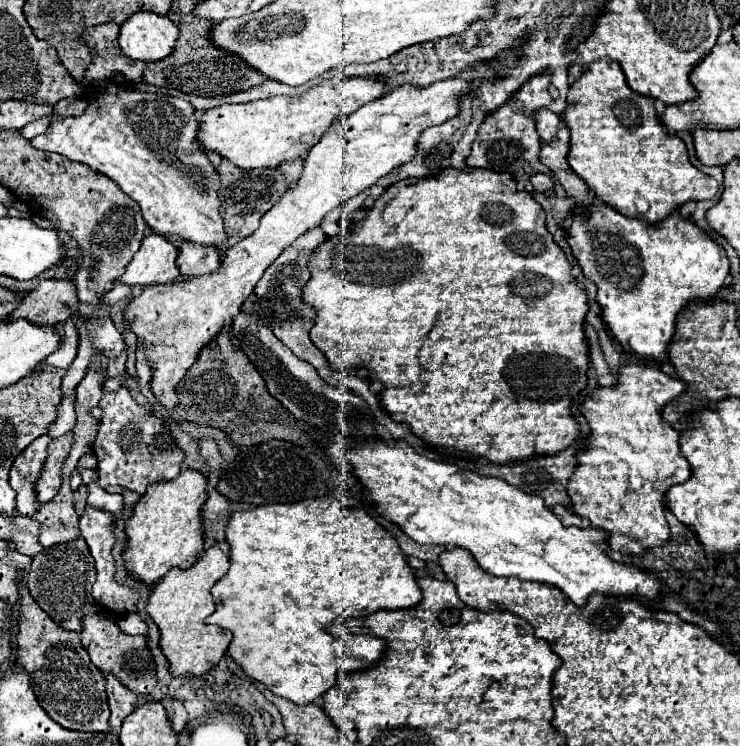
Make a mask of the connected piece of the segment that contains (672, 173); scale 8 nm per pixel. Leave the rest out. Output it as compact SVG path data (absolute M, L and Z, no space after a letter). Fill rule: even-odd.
M599 59L587 67L587 71L569 87L567 107L561 115L565 125L571 131L569 141L569 167L595 191L595 195L623 213L625 217L645 219L649 223L659 223L667 215L671 215L685 201L701 201L711 199L717 193L717 181L699 169L695 169L689 161L687 147L677 135L669 135L663 123L659 121L655 101L631 91L625 81L623 69L613 59ZM643 197L647 201L647 211L637 207L637 199Z

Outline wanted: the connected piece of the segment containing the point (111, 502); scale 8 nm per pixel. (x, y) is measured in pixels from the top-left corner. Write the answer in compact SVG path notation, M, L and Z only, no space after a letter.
M89 483L87 491L89 491L89 497L87 497L87 505L89 507L97 507L97 509L113 513L113 515L117 515L117 513L123 511L123 497L121 495L107 493L97 483Z

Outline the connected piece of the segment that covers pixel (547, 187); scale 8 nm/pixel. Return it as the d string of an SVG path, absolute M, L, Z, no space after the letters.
M535 173L535 175L531 177L531 185L533 185L533 189L539 191L539 193L549 193L549 191L553 191L553 181L551 181L547 175L543 175L543 173Z

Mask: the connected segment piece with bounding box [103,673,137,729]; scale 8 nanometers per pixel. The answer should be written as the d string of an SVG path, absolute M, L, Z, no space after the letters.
M103 673L105 675L105 685L107 685L107 703L111 709L109 723L113 729L119 729L123 719L137 707L137 695L131 693L125 685L119 685L117 677Z

